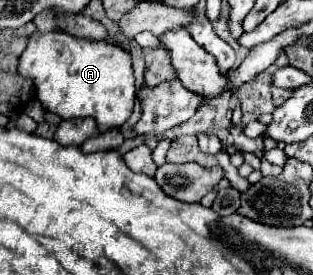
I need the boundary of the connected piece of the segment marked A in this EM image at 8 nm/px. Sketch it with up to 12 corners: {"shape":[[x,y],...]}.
{"shape":[[33,32],[19,60],[43,108],[121,128],[131,56]]}

